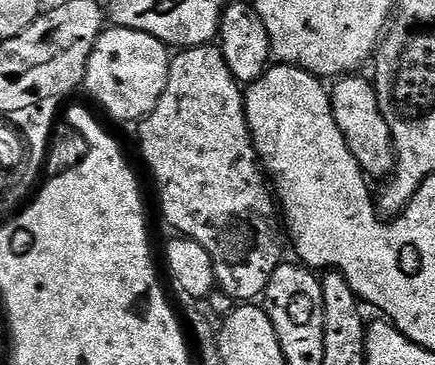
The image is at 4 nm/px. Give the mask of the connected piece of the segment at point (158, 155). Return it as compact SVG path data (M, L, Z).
M207 45L205 47L187 47L179 50L170 60L170 72L164 93L149 115L141 120L142 127L142 155L146 158L146 163L150 166L150 171L154 174L154 179L158 182L158 195L162 198L162 215L166 218L166 223L170 227L175 227L179 236L196 241L208 249L208 257L212 257L214 266L214 281L217 290L228 293L236 301L258 301L266 294L268 281L272 281L272 273L284 261L282 255L282 243L284 247L284 231L280 226L280 211L276 206L275 196L272 194L271 184L264 174L258 155L254 151L254 142L248 129L246 120L246 100L243 88L237 79L232 77L228 65L224 61L221 50L217 46Z

